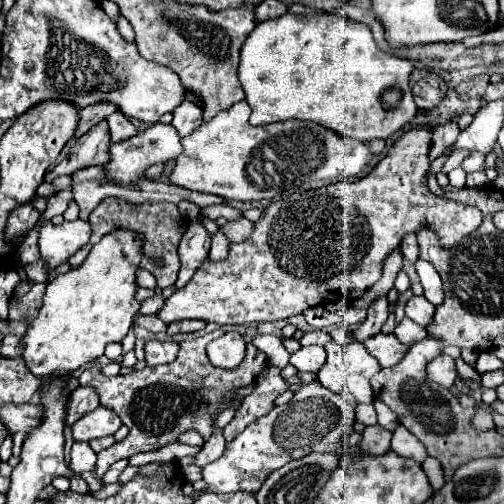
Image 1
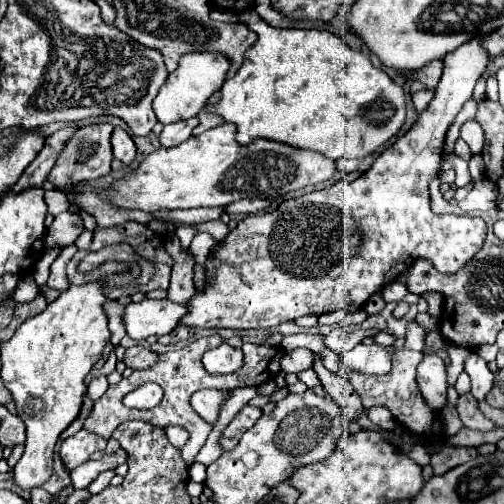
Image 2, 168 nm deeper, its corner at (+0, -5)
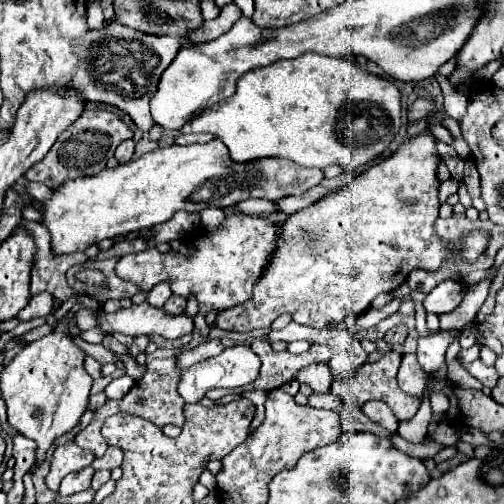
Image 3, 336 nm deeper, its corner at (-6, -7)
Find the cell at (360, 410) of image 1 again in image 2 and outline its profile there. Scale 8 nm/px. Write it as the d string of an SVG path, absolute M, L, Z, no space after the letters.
M372 407L372 409L368 409L366 413L368 413L370 421L372 421L374 425L382 427L382 429L392 431L392 429L394 429L394 425L396 425L396 423L394 423L394 417L390 415L390 411L388 411L386 407Z

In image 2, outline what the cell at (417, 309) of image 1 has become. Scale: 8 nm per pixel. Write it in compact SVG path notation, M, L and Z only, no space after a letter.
M412 319L412 321L408 323L408 327L406 327L406 343L404 343L404 347L406 347L406 349L412 349L412 351L422 351L426 333L428 333L428 331L426 331L416 319Z

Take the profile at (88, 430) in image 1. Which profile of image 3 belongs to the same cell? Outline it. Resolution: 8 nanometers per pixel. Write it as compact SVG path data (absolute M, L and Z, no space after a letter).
M76 443L56 447L52 453L52 459L50 459L50 473L46 475L46 487L50 491L56 491L62 477L82 471L92 461L94 461L94 455L82 451Z

